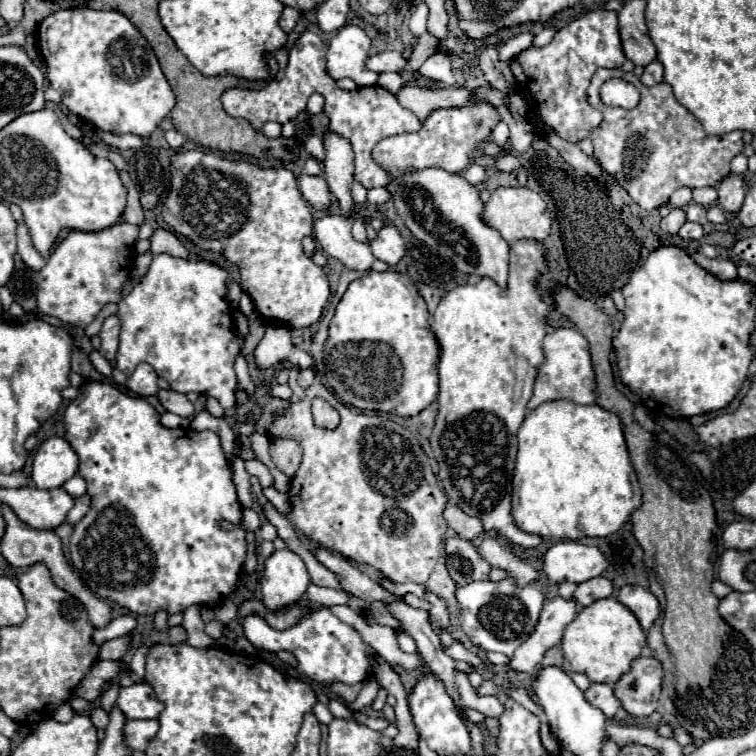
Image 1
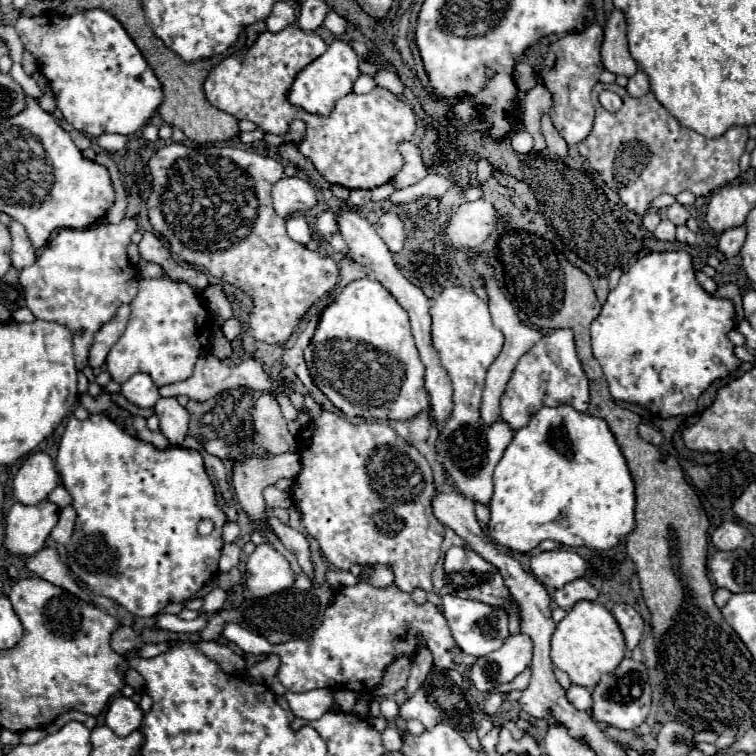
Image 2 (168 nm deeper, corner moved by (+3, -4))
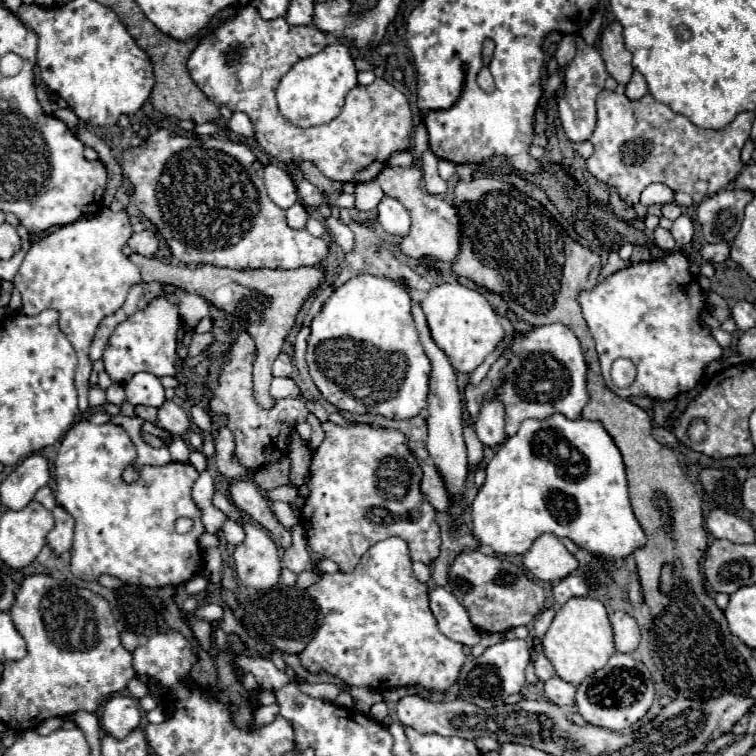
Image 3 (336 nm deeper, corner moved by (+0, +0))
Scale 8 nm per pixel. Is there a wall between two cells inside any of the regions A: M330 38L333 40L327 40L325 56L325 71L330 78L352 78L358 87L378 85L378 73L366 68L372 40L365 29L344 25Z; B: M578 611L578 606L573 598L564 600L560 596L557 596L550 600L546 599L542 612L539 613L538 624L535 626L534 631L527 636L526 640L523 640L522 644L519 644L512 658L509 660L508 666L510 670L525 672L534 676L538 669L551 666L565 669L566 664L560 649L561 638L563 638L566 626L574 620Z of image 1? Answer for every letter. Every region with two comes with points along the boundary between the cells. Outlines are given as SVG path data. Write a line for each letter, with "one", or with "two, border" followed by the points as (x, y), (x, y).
A: one
B: two, border (559, 646), (552, 646), (542, 656), (537, 666), (538, 668)

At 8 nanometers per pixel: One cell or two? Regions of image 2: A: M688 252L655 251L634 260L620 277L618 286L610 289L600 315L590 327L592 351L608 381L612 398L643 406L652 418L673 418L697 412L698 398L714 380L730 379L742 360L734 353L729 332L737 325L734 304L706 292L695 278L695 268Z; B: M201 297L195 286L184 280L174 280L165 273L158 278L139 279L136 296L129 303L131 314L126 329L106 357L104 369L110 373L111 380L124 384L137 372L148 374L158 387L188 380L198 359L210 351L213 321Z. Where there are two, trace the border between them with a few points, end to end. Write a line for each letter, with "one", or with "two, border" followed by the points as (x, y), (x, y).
A: one
B: one

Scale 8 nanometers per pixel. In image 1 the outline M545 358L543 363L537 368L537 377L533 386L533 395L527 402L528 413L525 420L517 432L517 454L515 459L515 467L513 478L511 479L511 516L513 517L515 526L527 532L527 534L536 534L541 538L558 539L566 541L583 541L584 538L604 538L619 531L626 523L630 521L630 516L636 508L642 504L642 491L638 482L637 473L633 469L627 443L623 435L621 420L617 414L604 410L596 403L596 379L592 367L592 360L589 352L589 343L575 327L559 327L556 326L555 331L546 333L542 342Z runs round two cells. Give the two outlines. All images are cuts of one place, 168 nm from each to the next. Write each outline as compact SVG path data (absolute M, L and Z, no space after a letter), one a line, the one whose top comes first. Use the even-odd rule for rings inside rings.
M556 326L555 331L546 333L542 342L545 358L537 368L533 395L527 402L528 411L535 410L545 402L569 399L577 404L596 403L596 379L589 352L589 343L575 327Z
M569 399L551 400L545 402L535 410L528 411L525 415L525 420L517 432L517 454L515 459L515 467L513 478L511 479L511 516L513 517L515 526L527 532L527 534L536 534L541 538L558 539L566 541L583 541L584 538L604 538L619 531L626 523L630 521L630 516L636 508L642 504L642 491L638 482L637 473L633 469L627 443L623 435L621 420L617 414L604 410L597 403L594 404L577 404Z

